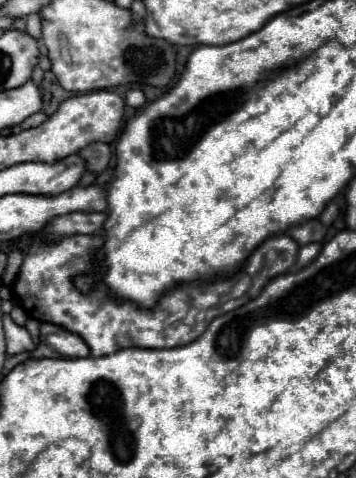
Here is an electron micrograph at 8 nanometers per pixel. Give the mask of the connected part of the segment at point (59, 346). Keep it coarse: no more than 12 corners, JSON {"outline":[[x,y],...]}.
{"outline":[[52,323],[40,327],[40,337],[62,357],[90,355],[80,335]]}

